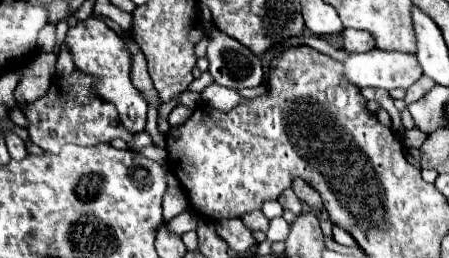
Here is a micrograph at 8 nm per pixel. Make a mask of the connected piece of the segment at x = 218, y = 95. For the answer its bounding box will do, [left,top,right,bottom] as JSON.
[201,82,241,110]

